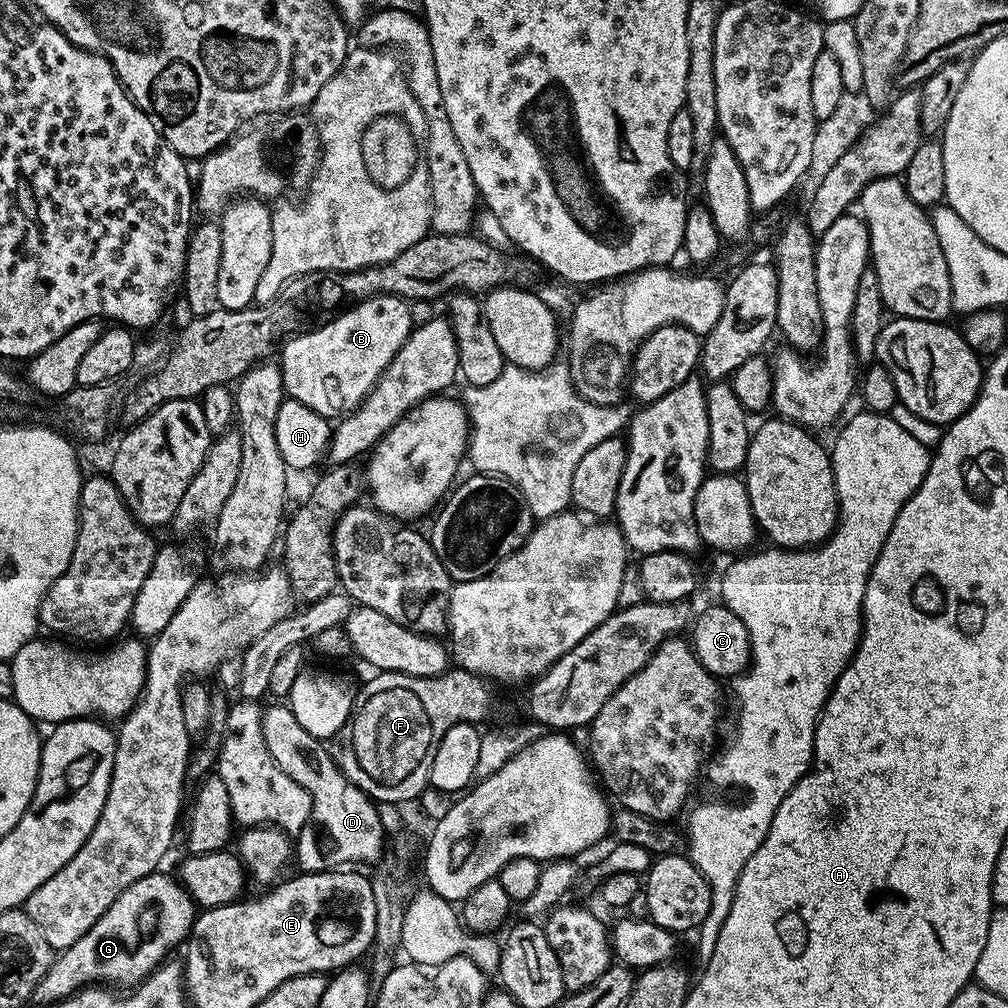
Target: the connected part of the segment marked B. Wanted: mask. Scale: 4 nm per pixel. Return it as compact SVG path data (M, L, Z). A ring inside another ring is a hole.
M372 296L321 328L293 335L278 356L285 393L302 406L310 406L319 416L340 418L355 412L413 332L408 308L409 301L399 296Z

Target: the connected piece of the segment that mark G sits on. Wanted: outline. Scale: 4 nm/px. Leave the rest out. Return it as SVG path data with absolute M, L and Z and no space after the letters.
M154 871L126 886L126 890L114 898L106 914L102 914L78 942L53 959L50 970L46 970L42 982L38 982L32 1000L51 1006L56 1000L66 1000L73 992L89 986L131 990L165 963L172 954L168 952L187 941L198 908L179 879L172 877L171 880L162 873Z

